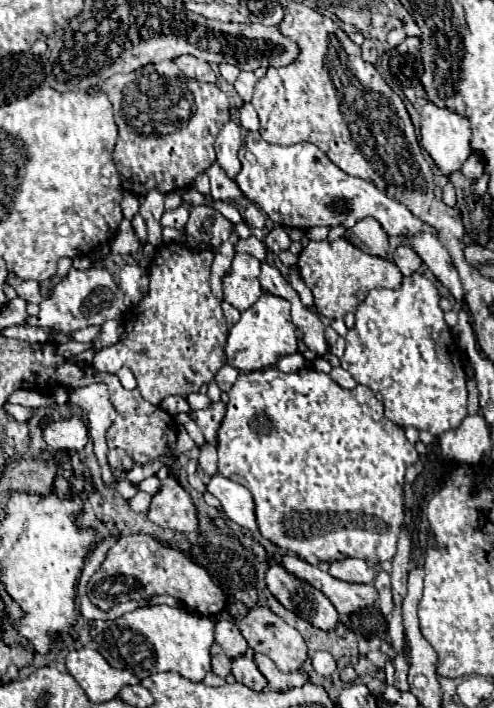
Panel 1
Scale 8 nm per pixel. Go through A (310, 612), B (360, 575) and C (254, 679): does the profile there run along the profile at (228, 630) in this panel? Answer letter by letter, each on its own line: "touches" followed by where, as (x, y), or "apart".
A: apart
B: apart
C: touches (240, 654)

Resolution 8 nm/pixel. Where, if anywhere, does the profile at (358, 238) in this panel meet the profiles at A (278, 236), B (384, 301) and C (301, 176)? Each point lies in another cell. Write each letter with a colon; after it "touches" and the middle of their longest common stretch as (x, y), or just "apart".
A: apart
B: apart
C: touches (375, 220)

